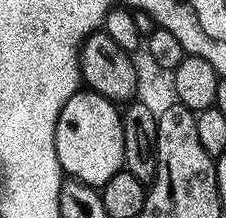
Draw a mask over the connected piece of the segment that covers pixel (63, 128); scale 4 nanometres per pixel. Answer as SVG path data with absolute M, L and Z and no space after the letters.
M78 89L59 112L55 128L55 152L62 171L70 179L96 188L105 186L107 180L122 173L125 165L122 111L91 89Z

